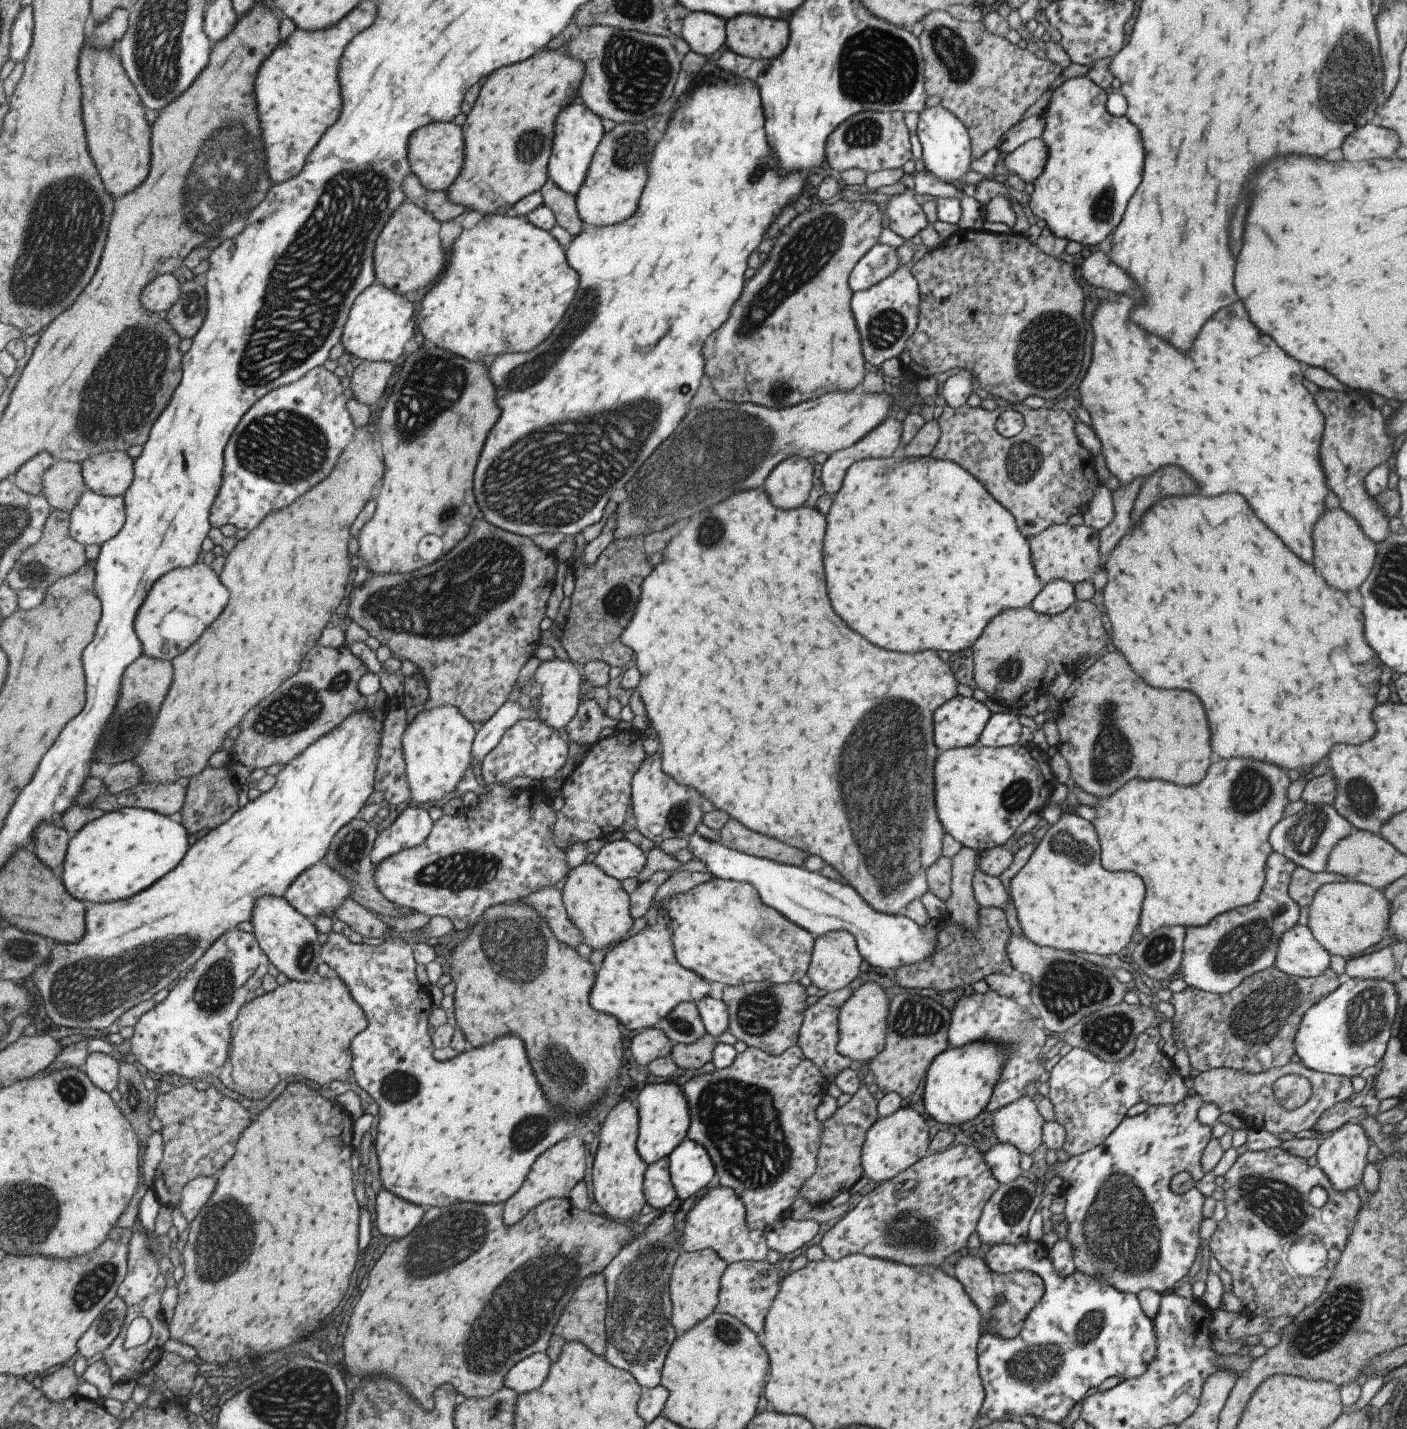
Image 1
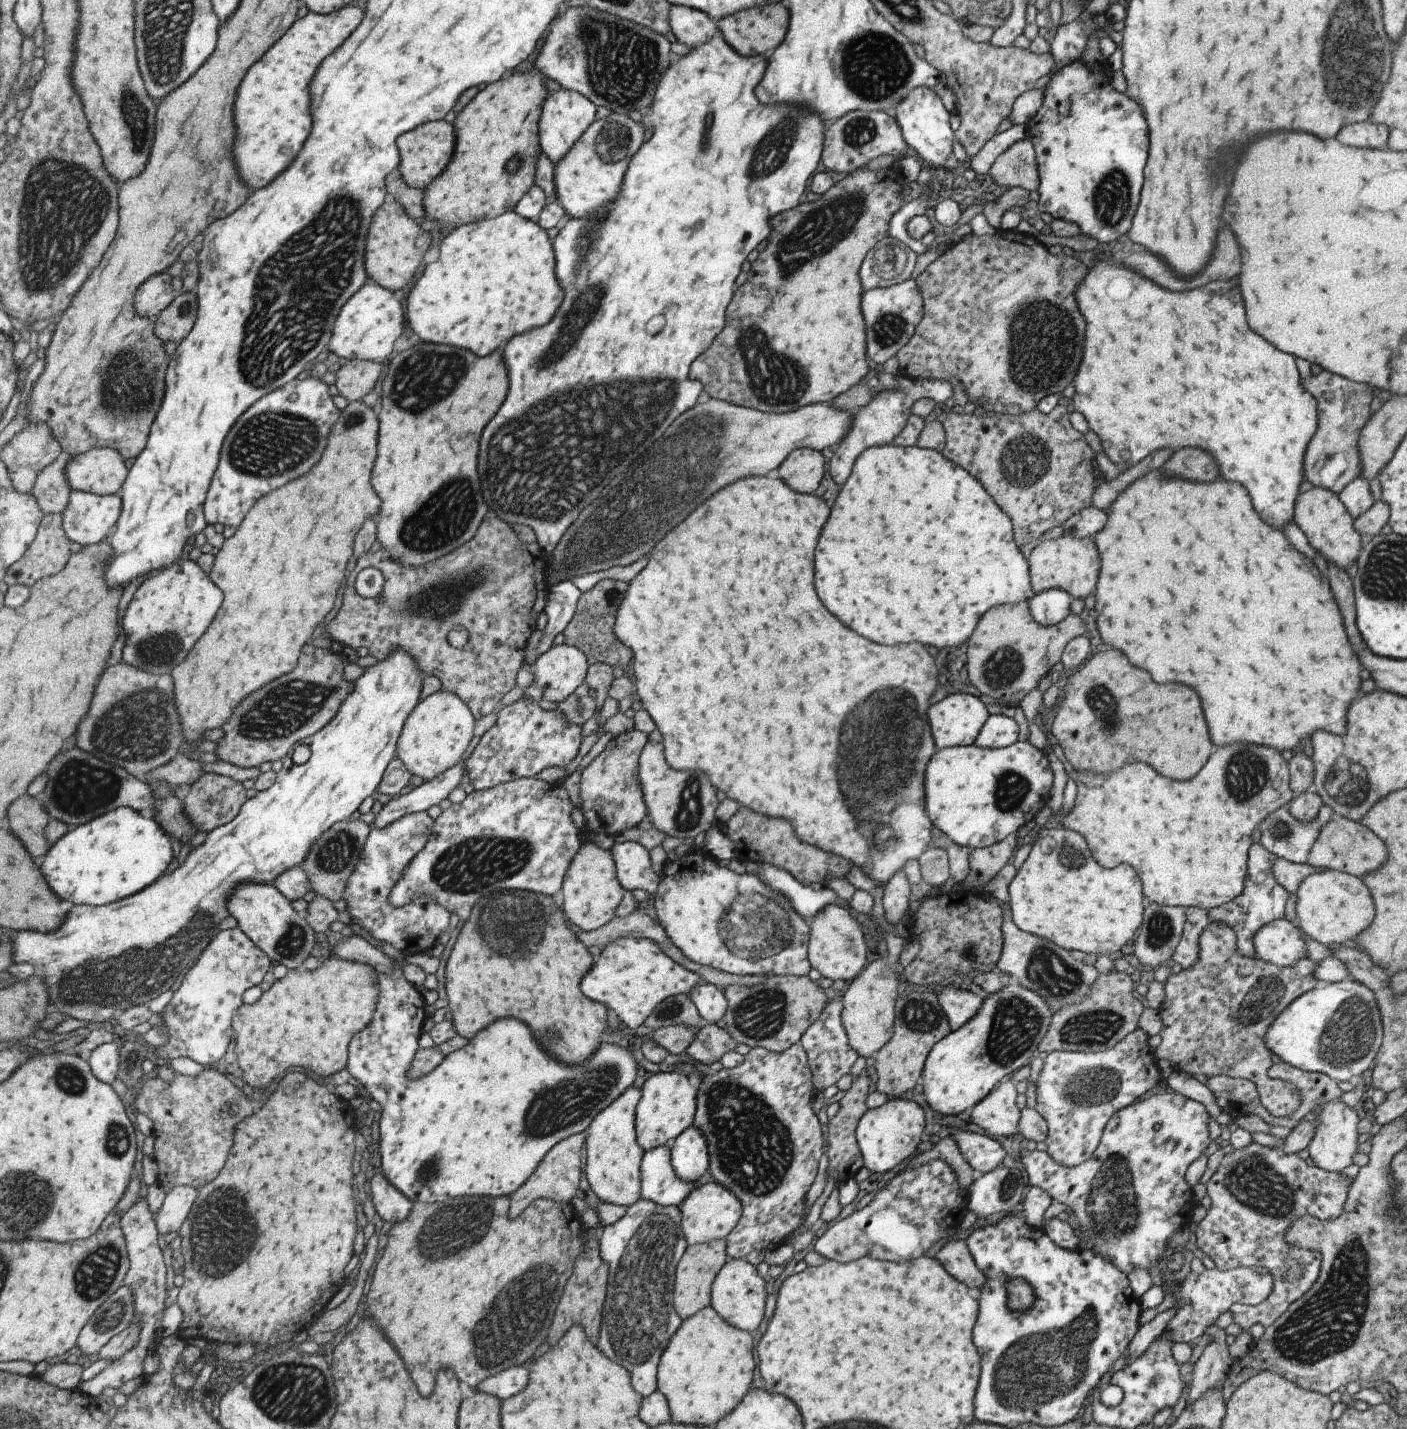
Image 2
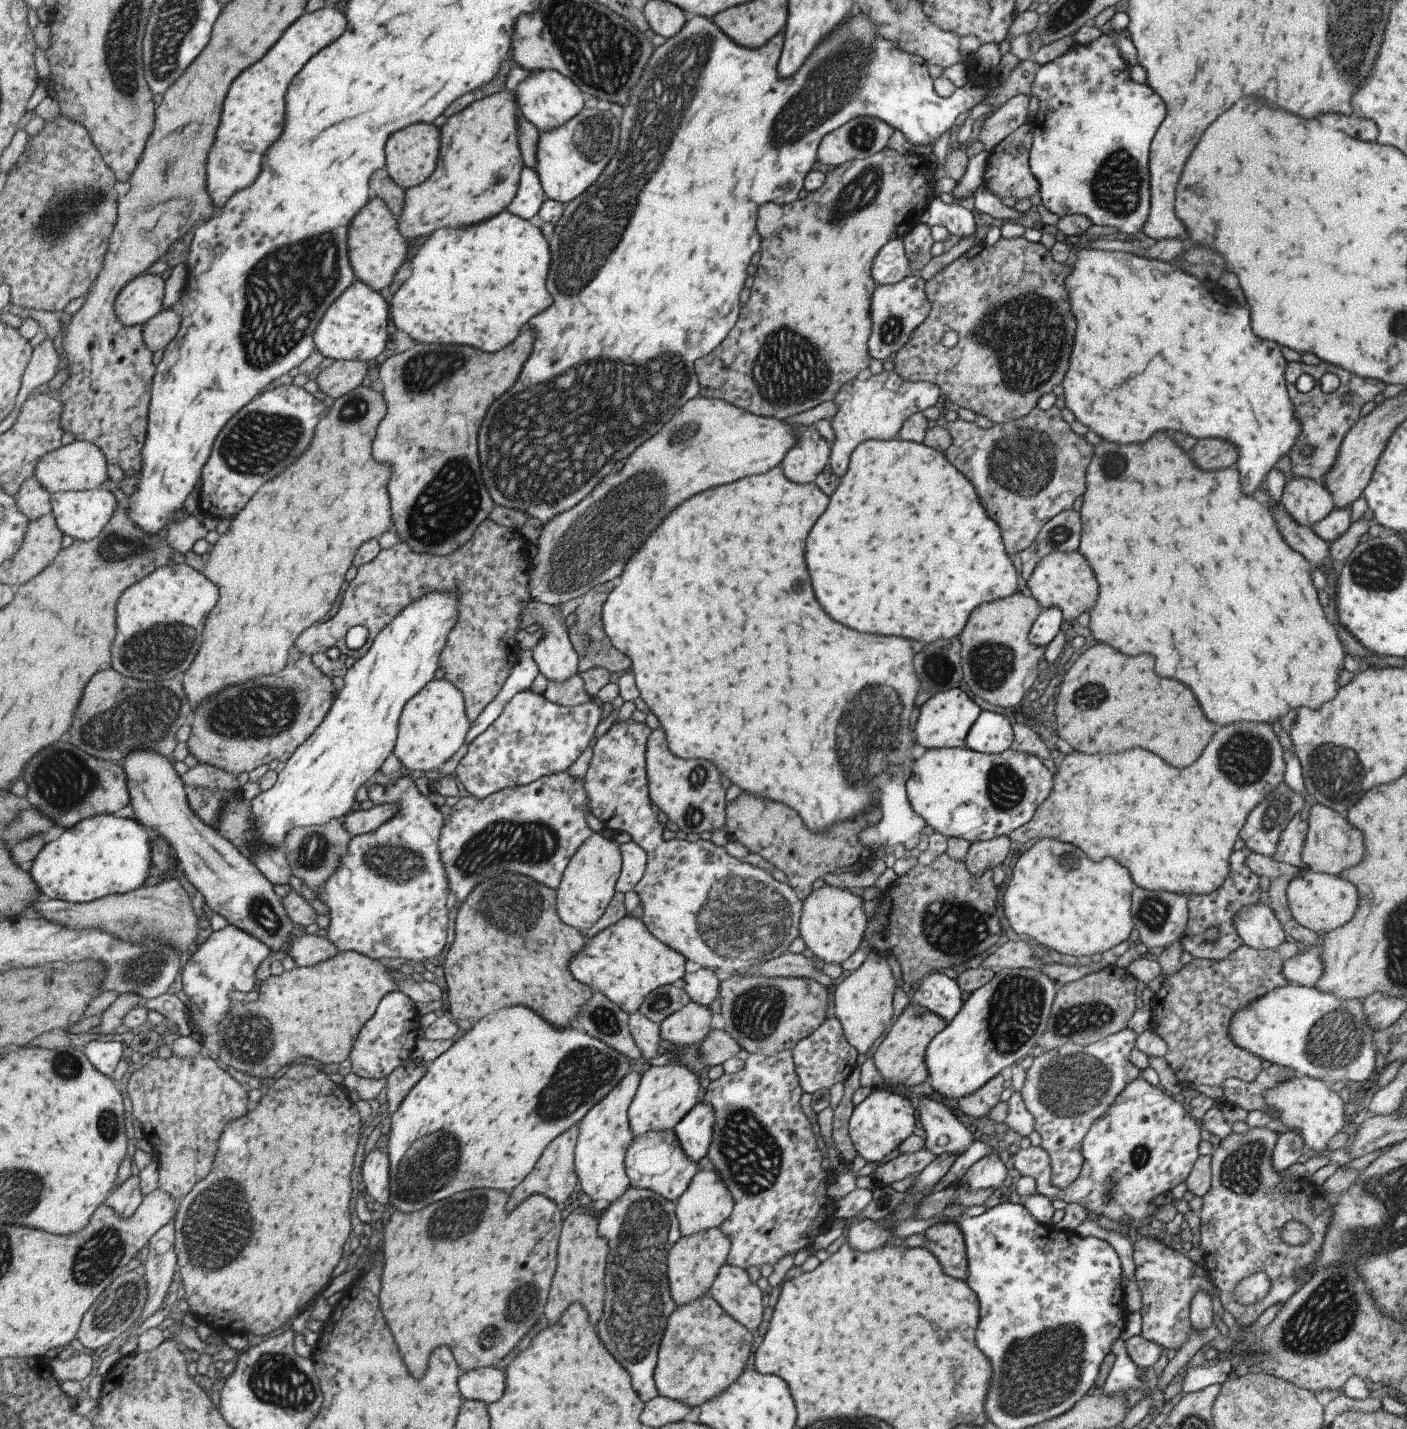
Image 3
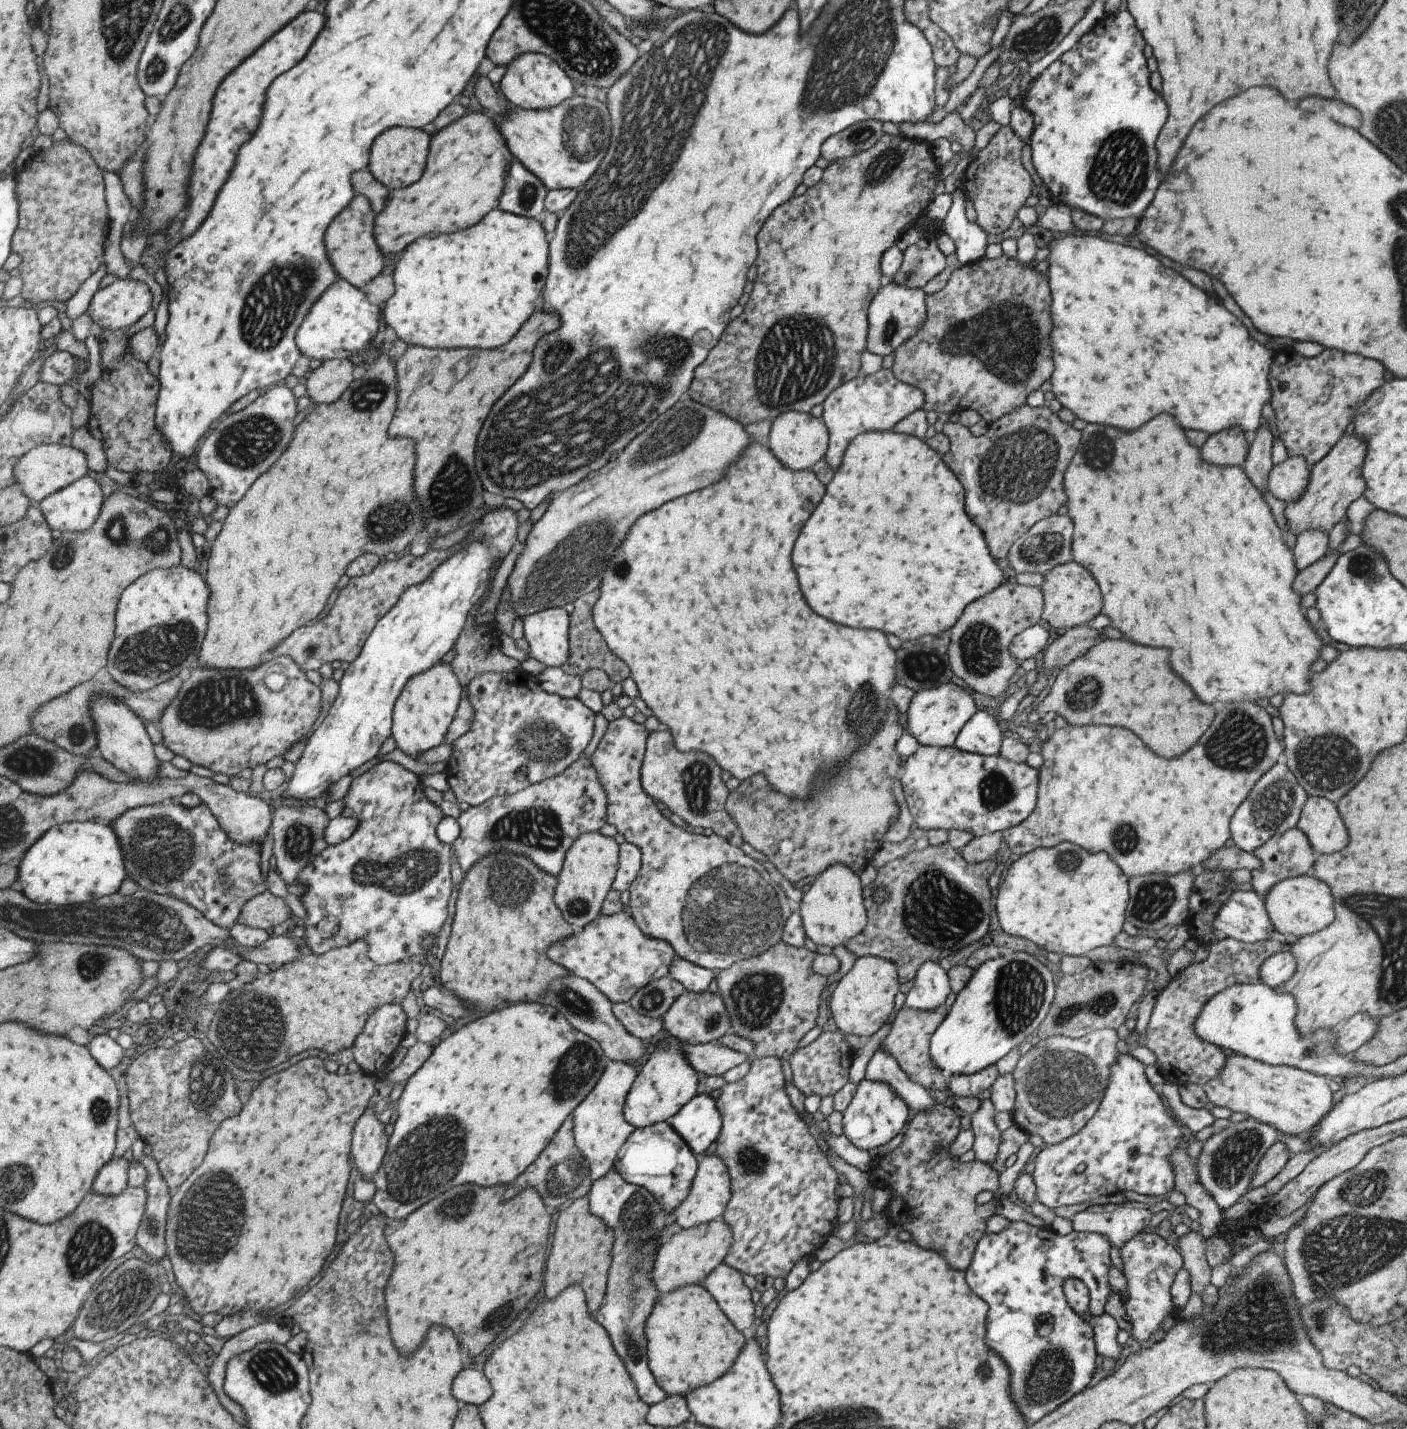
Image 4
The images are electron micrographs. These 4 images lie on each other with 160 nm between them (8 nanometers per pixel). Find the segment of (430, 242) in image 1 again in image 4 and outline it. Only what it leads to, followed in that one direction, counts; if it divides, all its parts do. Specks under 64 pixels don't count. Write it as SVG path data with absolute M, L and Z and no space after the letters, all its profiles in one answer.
M358 194L349 208L343 210L343 214L339 214L339 218L335 218L335 226L331 226L331 230L327 230L326 246L329 256L331 256L330 261L335 262L334 268L340 277L361 290L371 280L377 278L386 265L387 258L378 245L375 225L377 225L377 214L374 207L371 206L369 198Z

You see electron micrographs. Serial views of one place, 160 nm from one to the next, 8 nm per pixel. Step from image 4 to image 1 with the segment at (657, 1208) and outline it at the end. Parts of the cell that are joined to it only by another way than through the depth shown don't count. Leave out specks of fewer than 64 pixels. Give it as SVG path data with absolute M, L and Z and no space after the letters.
M672 1207L649 1219L645 1230L635 1233L634 1239L625 1243L602 1270L607 1295L603 1357L616 1369L626 1370L643 1389L660 1384L666 1352L677 1335L670 1321L672 1306L668 1282L671 1269L682 1252L675 1237L674 1225L678 1217L679 1212Z

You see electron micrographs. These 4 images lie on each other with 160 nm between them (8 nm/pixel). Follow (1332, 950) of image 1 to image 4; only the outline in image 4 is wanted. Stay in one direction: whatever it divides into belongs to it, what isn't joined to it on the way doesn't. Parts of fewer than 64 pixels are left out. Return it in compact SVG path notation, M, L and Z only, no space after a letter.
M1301 875L1276 882L1264 894L1267 918L1278 934L1304 937L1324 929L1334 919L1333 897L1329 887L1312 876Z

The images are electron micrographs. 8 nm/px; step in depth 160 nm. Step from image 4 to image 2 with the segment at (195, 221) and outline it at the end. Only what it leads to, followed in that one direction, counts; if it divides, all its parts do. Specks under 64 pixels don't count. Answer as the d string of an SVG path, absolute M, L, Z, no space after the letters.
M347 6L347 10L339 10L339 14L309 14L295 22L295 26L279 40L279 46L271 48L271 54L253 66L247 74L247 82L243 82L243 90L239 90L239 106L235 106L235 122L239 122L239 138L235 140L235 162L239 162L239 178L251 186L251 190L259 190L273 182L287 166L297 158L309 134L313 133L311 126L313 116L309 108L313 105L313 95L310 94L310 82L315 78L315 60L323 60L333 54L363 22L365 12L355 6Z

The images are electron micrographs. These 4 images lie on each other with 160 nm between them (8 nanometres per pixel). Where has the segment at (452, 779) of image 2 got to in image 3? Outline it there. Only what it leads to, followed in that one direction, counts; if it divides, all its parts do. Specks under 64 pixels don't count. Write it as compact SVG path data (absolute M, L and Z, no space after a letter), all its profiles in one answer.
M394 803L374 805L366 810L354 810L345 816L344 827L356 837L374 831L385 824L397 811L398 805Z

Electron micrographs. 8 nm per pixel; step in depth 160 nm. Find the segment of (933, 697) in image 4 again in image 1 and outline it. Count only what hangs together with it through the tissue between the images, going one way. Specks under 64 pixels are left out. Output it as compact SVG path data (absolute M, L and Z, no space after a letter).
M953 695L933 711L934 745L940 752L977 744L989 716L991 713L981 701Z

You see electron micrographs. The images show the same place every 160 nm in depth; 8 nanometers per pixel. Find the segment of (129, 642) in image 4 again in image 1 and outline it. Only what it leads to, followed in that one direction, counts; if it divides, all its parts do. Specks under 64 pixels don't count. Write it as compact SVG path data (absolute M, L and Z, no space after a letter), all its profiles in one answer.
M197 562L191 568L181 567L167 573L151 589L147 602L143 602L143 610L139 612L139 622L135 622L139 638L143 638L143 644L147 646L143 654L157 660L177 658L189 650L189 646L195 644L203 632L221 616L227 602L229 590L209 565L203 562Z

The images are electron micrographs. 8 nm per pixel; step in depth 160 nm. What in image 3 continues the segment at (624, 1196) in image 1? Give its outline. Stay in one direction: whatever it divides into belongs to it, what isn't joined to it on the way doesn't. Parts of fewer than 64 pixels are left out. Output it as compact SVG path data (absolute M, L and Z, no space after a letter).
M627 1071L626 1075L575 1124L578 1128L574 1146L575 1174L581 1190L595 1204L604 1205L616 1201L630 1186L630 1180L624 1170L623 1155L634 1137L628 1125L627 1109L639 1079L638 1073Z

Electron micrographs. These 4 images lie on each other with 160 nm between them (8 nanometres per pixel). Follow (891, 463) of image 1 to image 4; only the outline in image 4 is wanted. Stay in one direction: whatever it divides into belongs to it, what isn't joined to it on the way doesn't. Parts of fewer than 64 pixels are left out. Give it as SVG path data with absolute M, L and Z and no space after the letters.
M869 431L859 433L854 436L846 446L842 456L841 466L835 469L832 474L829 486L825 486L825 494L819 502L819 506L813 510L813 514L807 518L803 524L791 552L791 564L797 574L799 590L805 598L805 602L815 610L815 614L833 620L843 626L853 626L853 628L877 628L885 634L893 634L899 640L913 640L921 634L937 634L953 626L953 620L959 618L961 610L965 604L971 600L982 597L983 594L991 592L1001 584L1001 570L998 561L993 560L983 542L983 536L979 528L965 516L963 510L963 488L959 480L947 470L947 466L939 460L939 456L924 441L911 435L894 433L891 431Z

